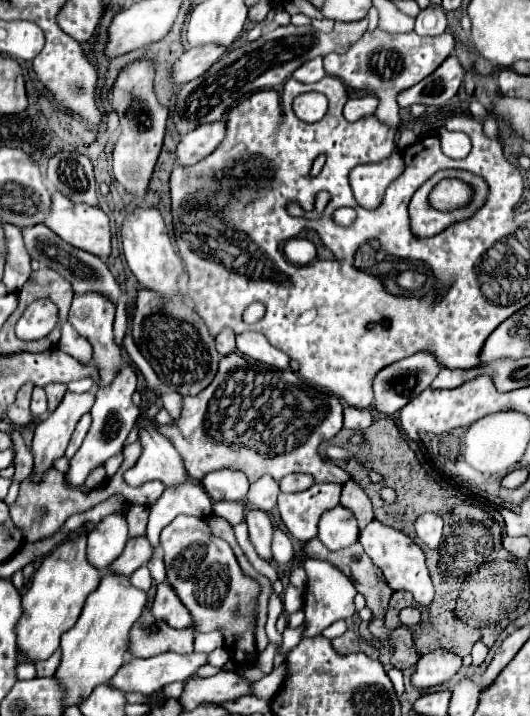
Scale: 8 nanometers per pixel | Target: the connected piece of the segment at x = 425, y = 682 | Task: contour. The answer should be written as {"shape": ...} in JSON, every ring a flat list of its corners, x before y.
{"shape":[[435,649,433,653,427,653,419,659,411,683,417,689,423,687,435,687,441,683,447,683,461,667,461,657,457,653,451,653,447,649]]}

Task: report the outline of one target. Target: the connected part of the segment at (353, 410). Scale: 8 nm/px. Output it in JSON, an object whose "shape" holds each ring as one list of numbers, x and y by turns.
{"shape":[[347,405,343,415,345,415,345,427,351,431,363,431,373,423,373,413,369,409]]}

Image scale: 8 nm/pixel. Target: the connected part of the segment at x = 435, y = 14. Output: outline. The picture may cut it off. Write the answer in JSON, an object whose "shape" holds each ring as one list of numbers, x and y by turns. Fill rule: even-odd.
{"shape":[[429,5,427,9,423,9,415,21,417,35,441,35,445,33,445,27,447,27,445,11,437,5]]}

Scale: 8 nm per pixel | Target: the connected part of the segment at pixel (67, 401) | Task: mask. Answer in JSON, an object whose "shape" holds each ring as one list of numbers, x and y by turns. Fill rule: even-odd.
{"shape":[[67,391,59,407,37,425,31,445,31,451,35,455,35,467,33,467,37,473,35,477,45,473,55,459,63,457,75,425,85,413,91,411,93,399,95,399,93,391,87,393]]}

